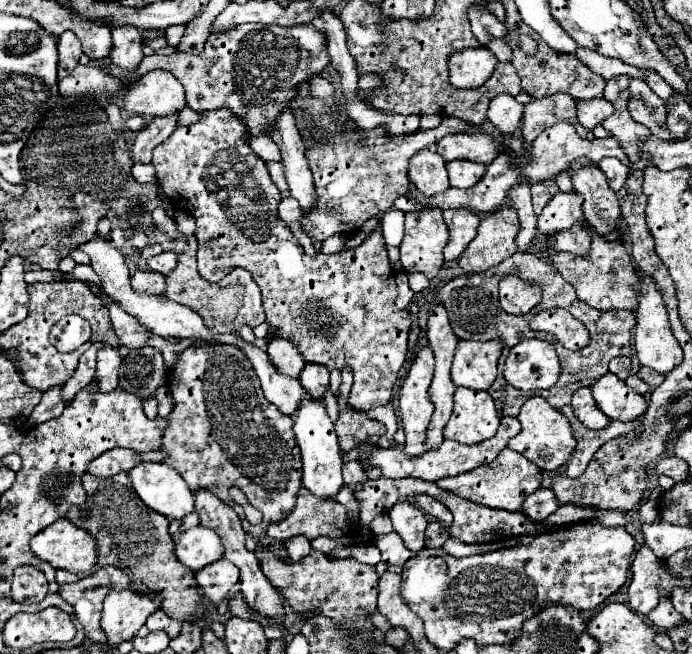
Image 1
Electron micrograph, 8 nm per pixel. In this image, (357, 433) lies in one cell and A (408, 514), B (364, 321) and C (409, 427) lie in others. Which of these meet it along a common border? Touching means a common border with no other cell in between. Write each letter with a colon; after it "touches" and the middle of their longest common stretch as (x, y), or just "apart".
A: apart
B: touches (351, 384)
C: apart

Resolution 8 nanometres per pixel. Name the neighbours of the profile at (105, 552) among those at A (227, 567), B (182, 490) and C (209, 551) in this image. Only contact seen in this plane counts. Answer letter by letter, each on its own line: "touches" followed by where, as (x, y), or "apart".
A: touches (196, 588)
B: touches (143, 501)
C: touches (179, 560)

